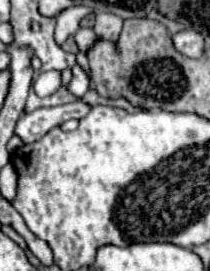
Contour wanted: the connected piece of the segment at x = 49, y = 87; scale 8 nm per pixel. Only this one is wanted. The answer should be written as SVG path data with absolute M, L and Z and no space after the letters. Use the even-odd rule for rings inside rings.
M42 72L34 82L34 92L38 96L52 96L60 86L60 72Z

